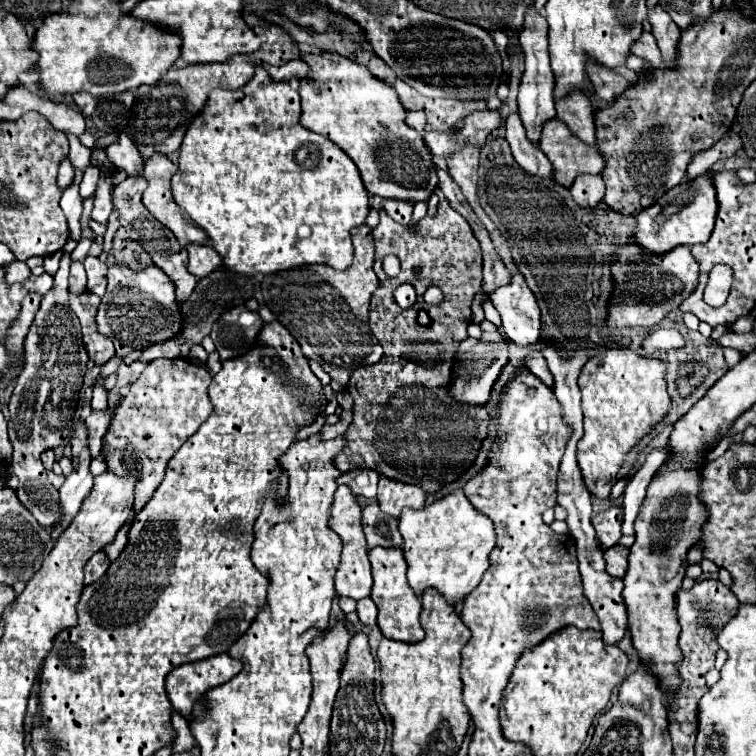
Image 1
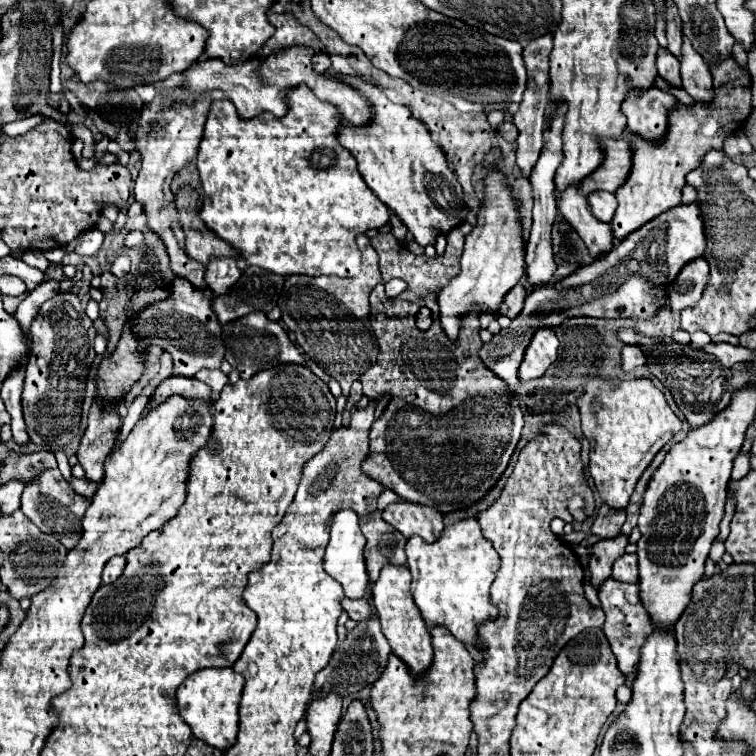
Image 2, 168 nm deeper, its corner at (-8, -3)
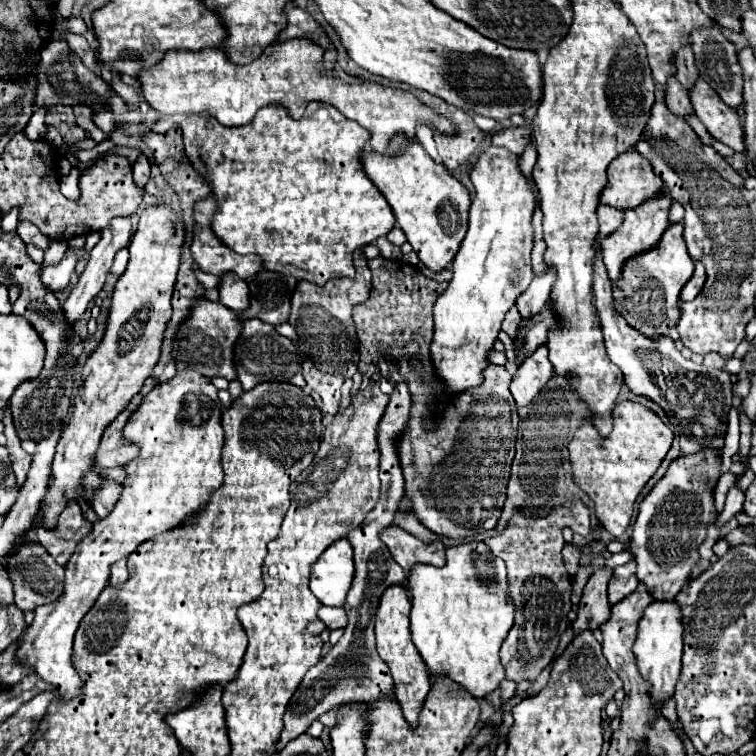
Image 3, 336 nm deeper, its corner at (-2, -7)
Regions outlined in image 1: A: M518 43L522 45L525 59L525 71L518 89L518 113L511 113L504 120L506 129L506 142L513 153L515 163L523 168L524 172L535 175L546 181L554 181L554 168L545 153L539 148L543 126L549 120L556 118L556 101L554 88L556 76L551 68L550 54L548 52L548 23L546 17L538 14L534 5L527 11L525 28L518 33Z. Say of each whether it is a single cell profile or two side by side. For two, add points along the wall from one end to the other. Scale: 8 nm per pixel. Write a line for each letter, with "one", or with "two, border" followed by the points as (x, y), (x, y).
A: two, border (518, 112), (526, 137), (537, 145)

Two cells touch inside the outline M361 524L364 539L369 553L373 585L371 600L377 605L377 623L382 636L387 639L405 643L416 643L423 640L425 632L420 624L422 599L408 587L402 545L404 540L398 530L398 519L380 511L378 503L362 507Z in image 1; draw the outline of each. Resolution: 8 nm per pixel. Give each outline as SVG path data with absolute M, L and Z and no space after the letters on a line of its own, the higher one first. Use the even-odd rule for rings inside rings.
M378 503L362 507L361 524L367 549L399 548L404 540L398 530L398 519L380 511Z
M376 547L368 551L369 563L372 572L373 585L371 600L377 605L377 623L382 636L387 639L405 643L416 643L423 640L425 632L420 624L422 612L422 599L408 587L406 572L407 563L404 563L402 547L382 548Z

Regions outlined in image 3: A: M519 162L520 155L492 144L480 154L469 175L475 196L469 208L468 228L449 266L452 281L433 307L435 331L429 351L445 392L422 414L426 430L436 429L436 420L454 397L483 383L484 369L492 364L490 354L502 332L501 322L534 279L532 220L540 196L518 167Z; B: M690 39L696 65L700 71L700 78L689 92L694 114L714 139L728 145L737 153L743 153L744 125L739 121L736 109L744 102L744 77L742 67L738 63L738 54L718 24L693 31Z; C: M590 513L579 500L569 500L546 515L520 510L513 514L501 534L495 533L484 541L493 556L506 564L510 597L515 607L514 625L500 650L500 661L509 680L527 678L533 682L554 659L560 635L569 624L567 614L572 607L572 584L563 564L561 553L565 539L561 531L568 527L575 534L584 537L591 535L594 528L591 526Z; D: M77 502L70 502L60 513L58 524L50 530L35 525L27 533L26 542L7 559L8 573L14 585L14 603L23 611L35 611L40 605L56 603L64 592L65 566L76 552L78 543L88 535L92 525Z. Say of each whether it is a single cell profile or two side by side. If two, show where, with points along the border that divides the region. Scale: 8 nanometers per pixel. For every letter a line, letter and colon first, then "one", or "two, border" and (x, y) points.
A: one
B: two, border (699, 78), (702, 78), (726, 104), (735, 110)
C: one
D: two, border (28, 538), (32, 541), (37, 541), (64, 568)

